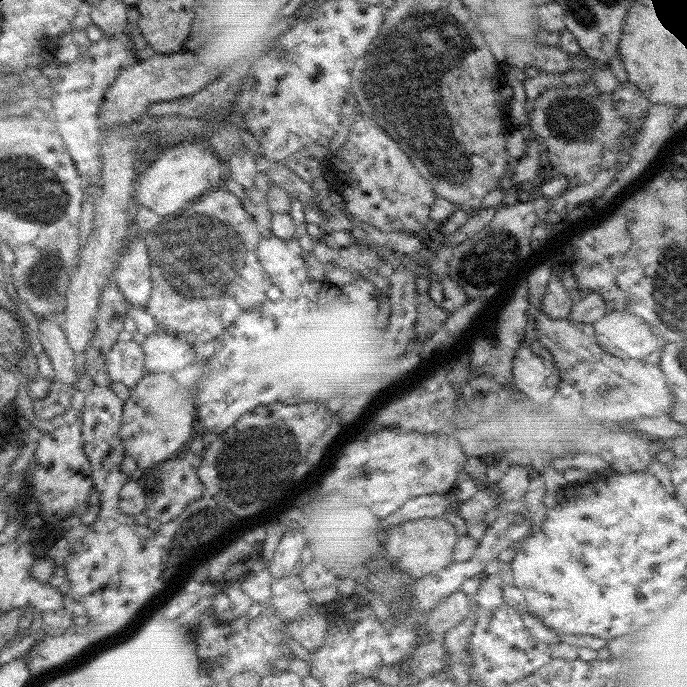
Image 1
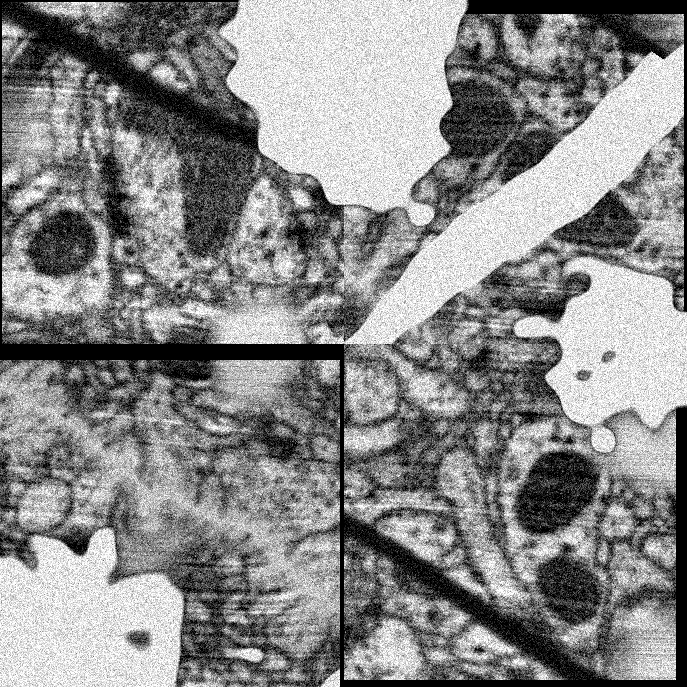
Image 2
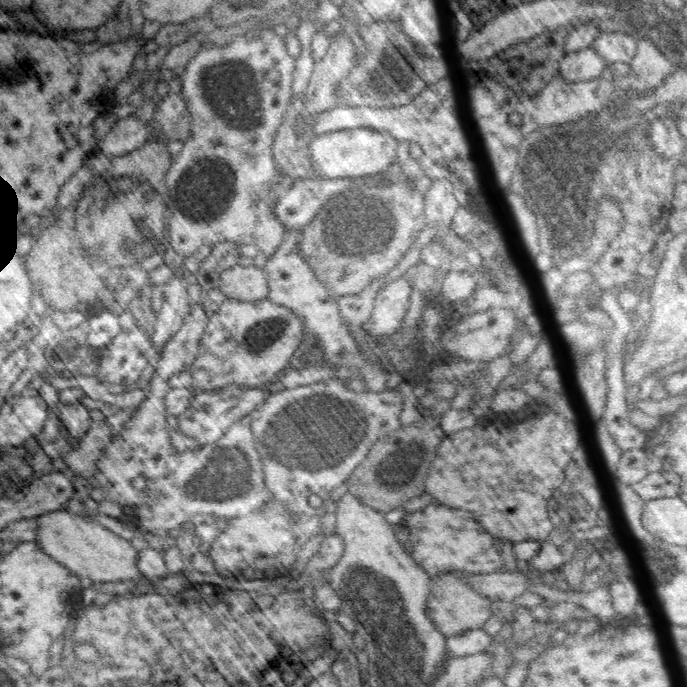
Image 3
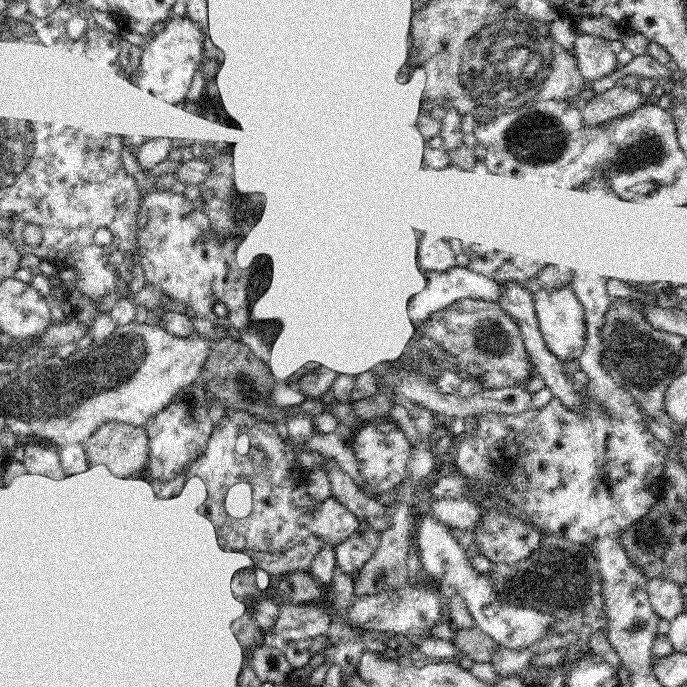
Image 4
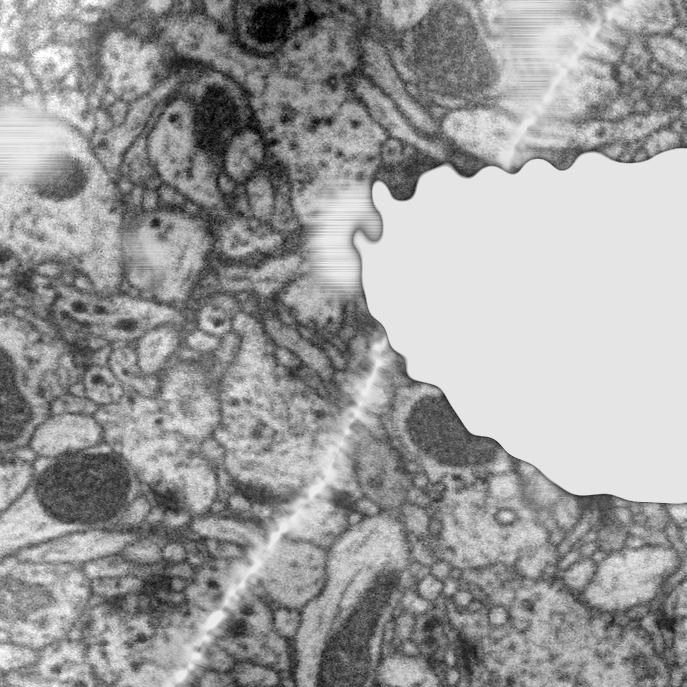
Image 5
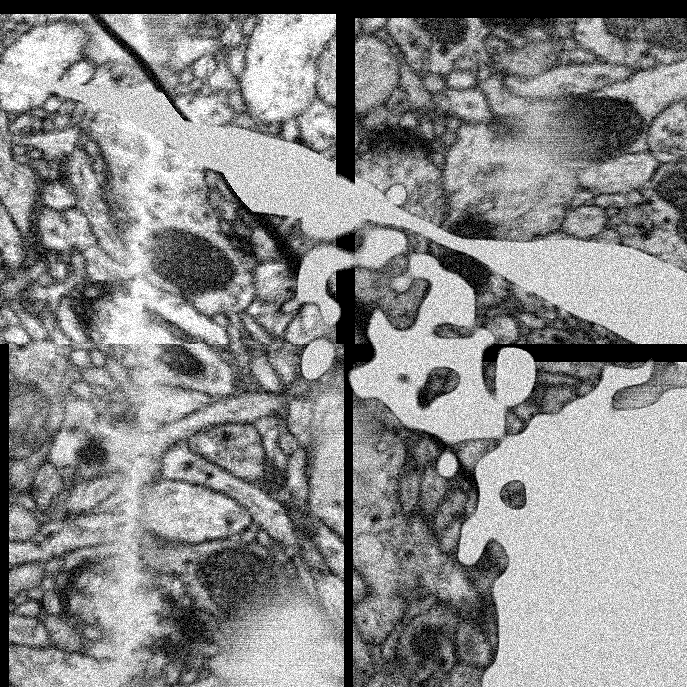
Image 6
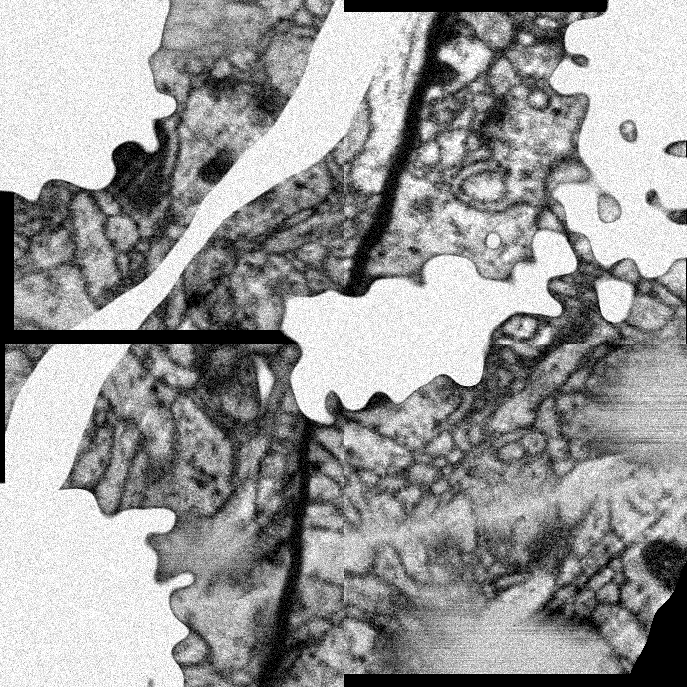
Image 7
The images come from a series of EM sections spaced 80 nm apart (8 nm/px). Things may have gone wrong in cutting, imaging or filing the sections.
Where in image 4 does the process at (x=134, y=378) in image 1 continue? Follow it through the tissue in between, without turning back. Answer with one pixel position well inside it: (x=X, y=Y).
(x=435, y=255)

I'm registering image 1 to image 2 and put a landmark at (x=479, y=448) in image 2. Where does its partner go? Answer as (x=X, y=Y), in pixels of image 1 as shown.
(x=87, y=123)

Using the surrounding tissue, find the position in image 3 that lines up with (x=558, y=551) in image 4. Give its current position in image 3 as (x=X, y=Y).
(x=530, y=178)

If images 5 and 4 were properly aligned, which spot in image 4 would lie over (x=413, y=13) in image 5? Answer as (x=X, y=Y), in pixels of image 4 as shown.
(x=672, y=392)

